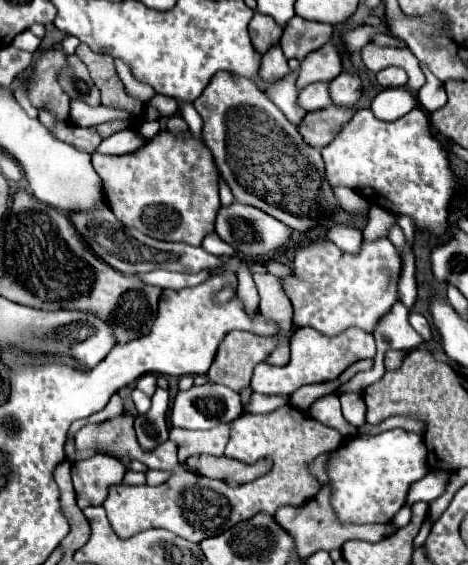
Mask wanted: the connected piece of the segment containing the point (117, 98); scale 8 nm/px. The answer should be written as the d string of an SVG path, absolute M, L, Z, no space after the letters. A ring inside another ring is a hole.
M79 45L75 55L79 55L79 59L87 65L89 73L91 73L91 79L93 83L99 87L101 91L101 105L105 107L113 107L113 109L123 109L127 111L131 117L131 121L121 121L121 119L115 119L115 121L107 121L107 123L101 123L101 125L95 125L93 129L103 137L111 137L113 133L117 131L123 131L123 129L139 129L141 121L143 121L143 113L145 113L145 103L139 103L139 99L131 99L115 71L115 65L113 65L113 59L111 55L99 55L99 53L93 53L87 45Z

